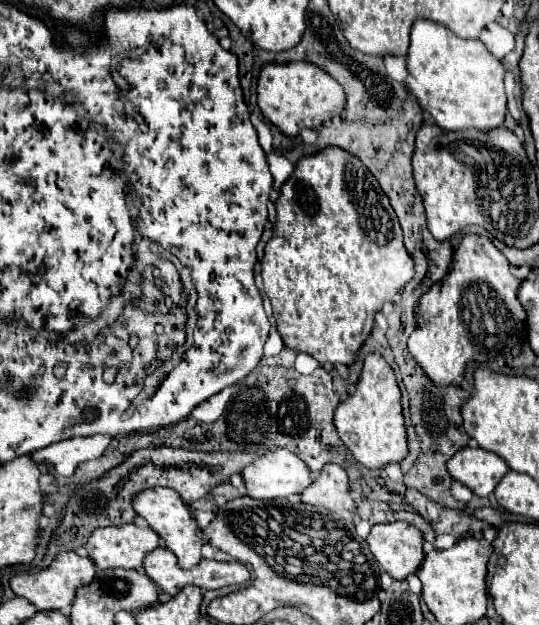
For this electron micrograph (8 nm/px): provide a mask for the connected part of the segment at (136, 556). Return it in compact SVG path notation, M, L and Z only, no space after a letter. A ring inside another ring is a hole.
M129 523L129 525L121 525L121 527L101 527L101 529L93 531L85 549L99 569L115 569L115 567L141 569L145 555L151 553L153 549L157 549L159 543L161 543L161 537L157 533L153 533L149 527L141 529L133 523Z

